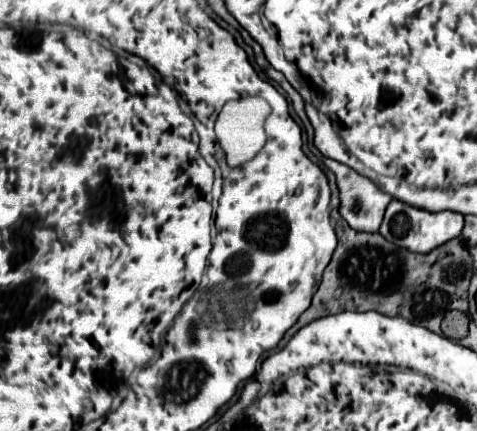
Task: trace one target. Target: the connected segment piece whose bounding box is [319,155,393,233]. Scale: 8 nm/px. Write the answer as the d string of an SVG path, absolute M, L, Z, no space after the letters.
M319 155L319 159L337 177L339 199L341 199L339 213L349 223L349 227L367 233L377 231L381 227L381 217L393 197L383 193L371 179L359 175L355 169L339 161L327 159L323 155Z

